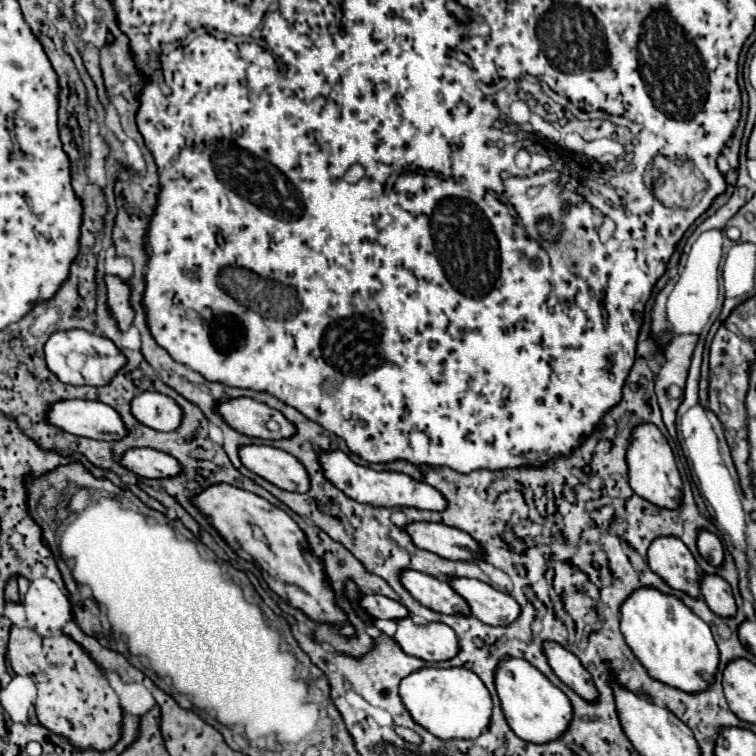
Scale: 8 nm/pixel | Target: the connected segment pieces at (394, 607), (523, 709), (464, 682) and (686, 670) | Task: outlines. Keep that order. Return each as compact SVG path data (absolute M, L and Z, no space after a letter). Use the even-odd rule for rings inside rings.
M363 596L361 606L373 616L373 618L383 618L383 620L401 620L409 616L409 610L391 598L385 596Z
M513 658L503 660L495 672L495 684L497 684L497 694L501 698L501 708L507 718L507 724L521 740L533 744L547 744L565 734L573 718L571 702L537 668L525 664L525 660L513 660Z
M423 668L401 680L401 700L413 720L441 740L477 738L489 726L491 694L481 678L467 668Z
M655 588L633 592L621 606L621 632L651 678L689 694L703 692L715 682L719 650L713 634L709 626L675 596L665 596Z

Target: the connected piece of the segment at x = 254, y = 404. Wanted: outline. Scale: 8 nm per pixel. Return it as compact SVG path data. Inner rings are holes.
M233 398L219 404L219 412L225 422L245 436L265 438L265 440L283 440L295 436L295 424L291 424L279 410L261 404L253 398ZM273 420L279 424L279 432L267 428L267 422Z

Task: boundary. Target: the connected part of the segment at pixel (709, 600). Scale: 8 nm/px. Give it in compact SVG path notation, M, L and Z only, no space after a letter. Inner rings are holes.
M703 574L703 578L701 578L701 598L721 618L733 618L735 612L737 612L731 586L721 576Z

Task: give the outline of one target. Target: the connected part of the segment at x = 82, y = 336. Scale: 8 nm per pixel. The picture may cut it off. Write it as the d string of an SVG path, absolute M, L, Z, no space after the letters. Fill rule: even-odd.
M87 330L55 332L45 344L45 360L49 370L65 384L73 386L105 386L127 364L125 354L105 336L97 336Z

